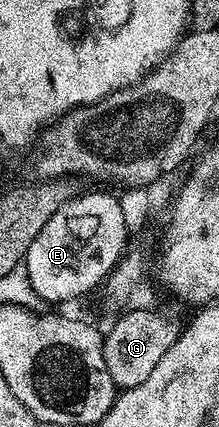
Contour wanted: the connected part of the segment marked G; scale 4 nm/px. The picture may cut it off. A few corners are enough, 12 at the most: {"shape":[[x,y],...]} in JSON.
{"shape":[[140,307],[104,335],[110,377],[142,385],[182,330],[172,311]]}

